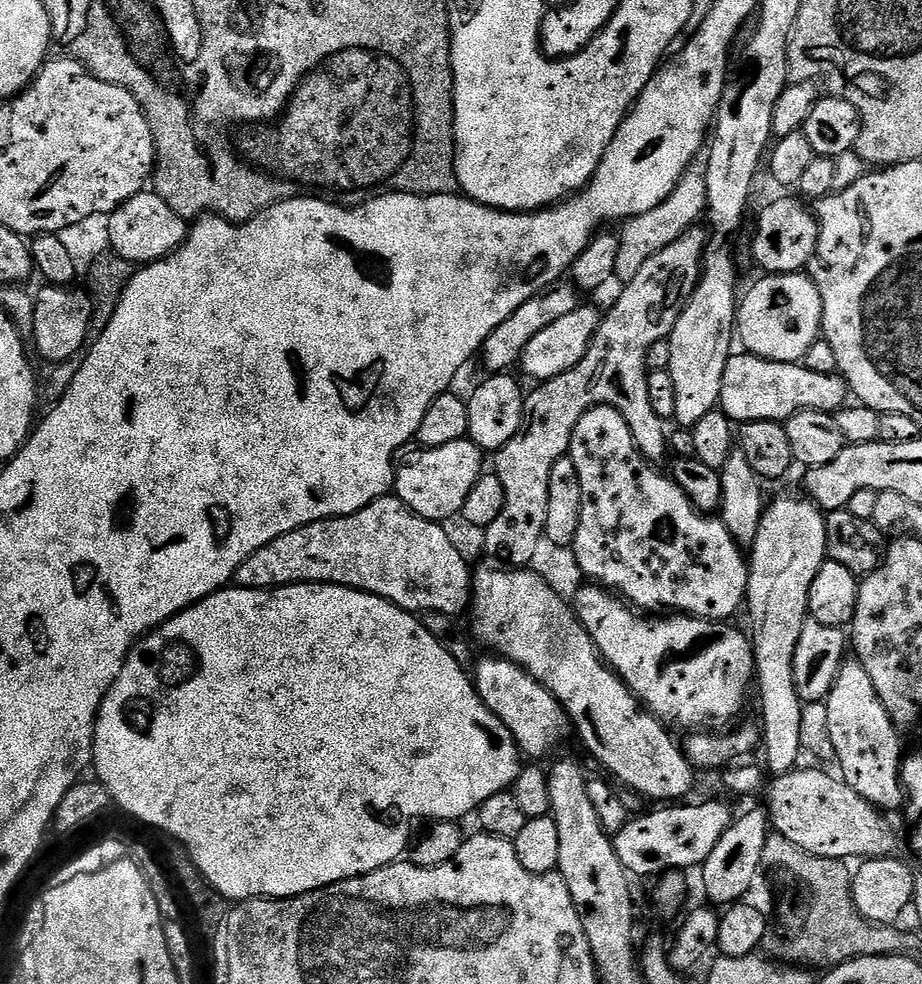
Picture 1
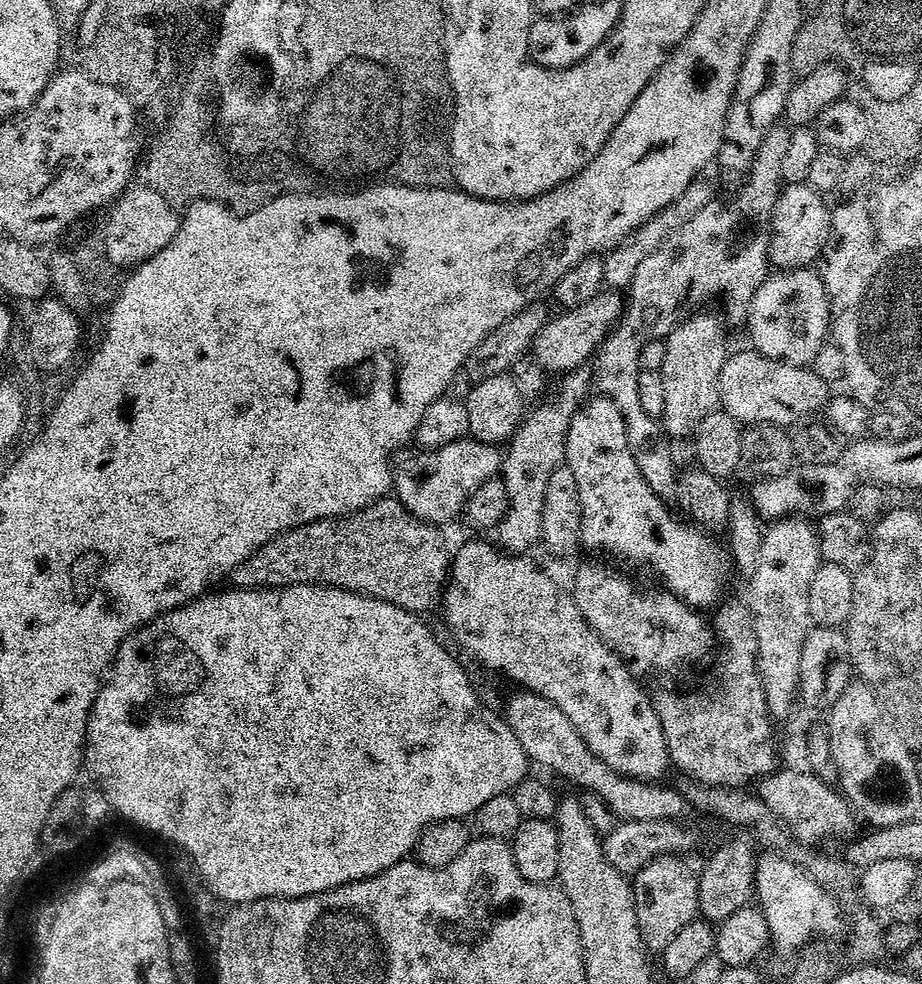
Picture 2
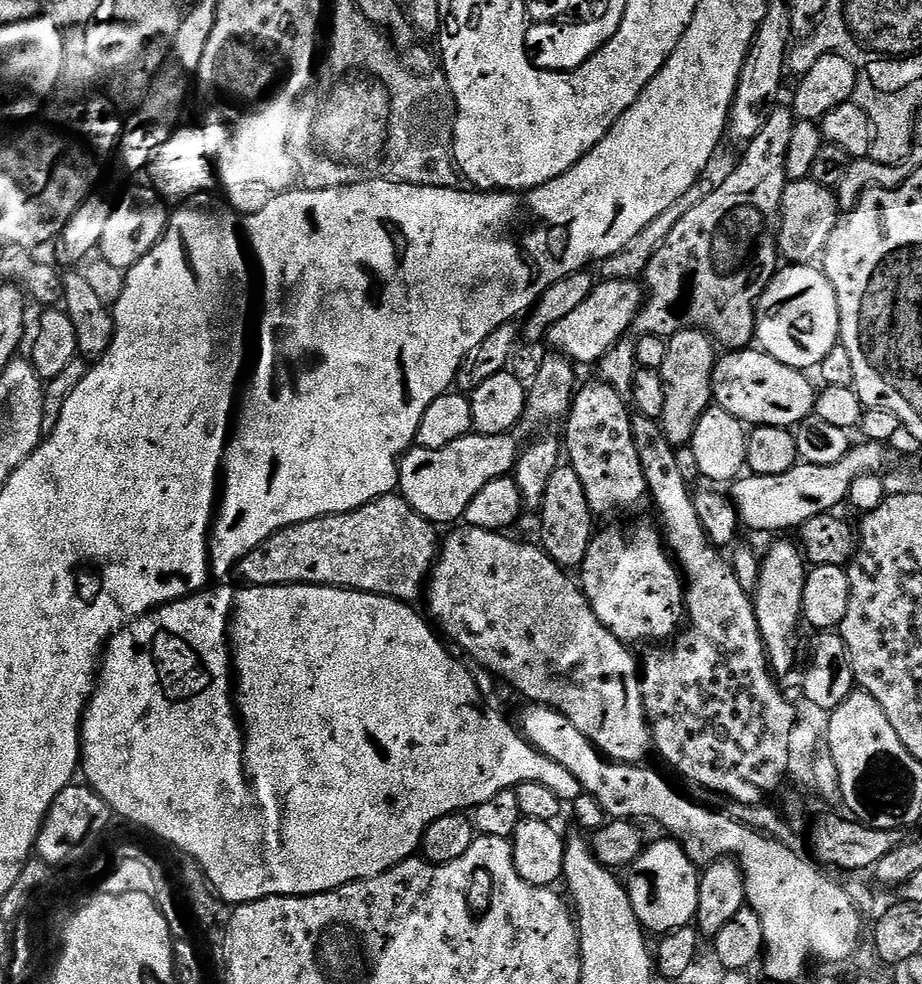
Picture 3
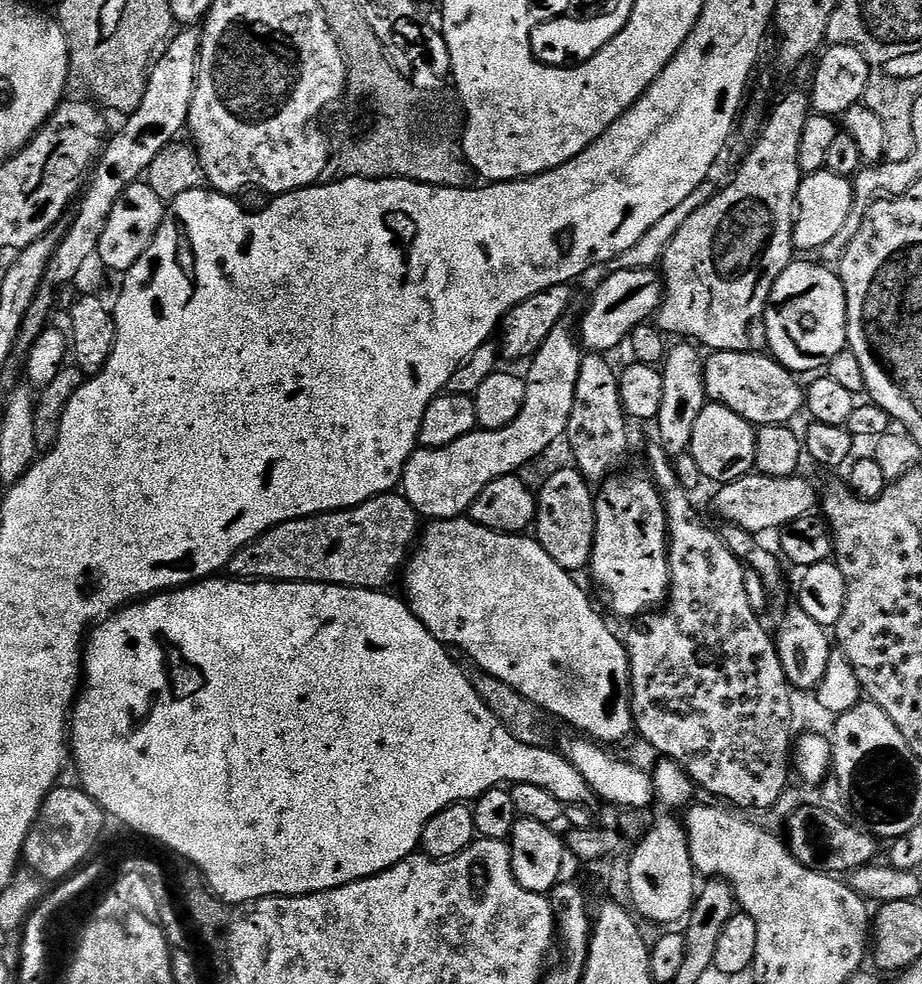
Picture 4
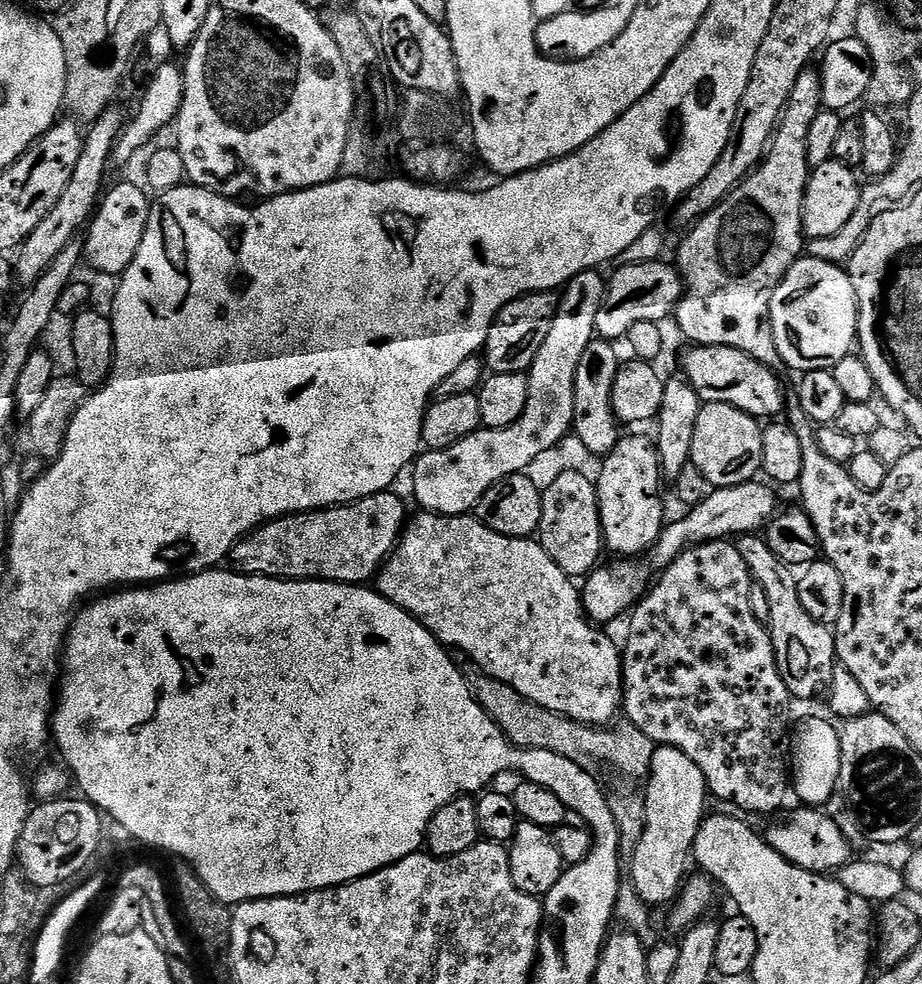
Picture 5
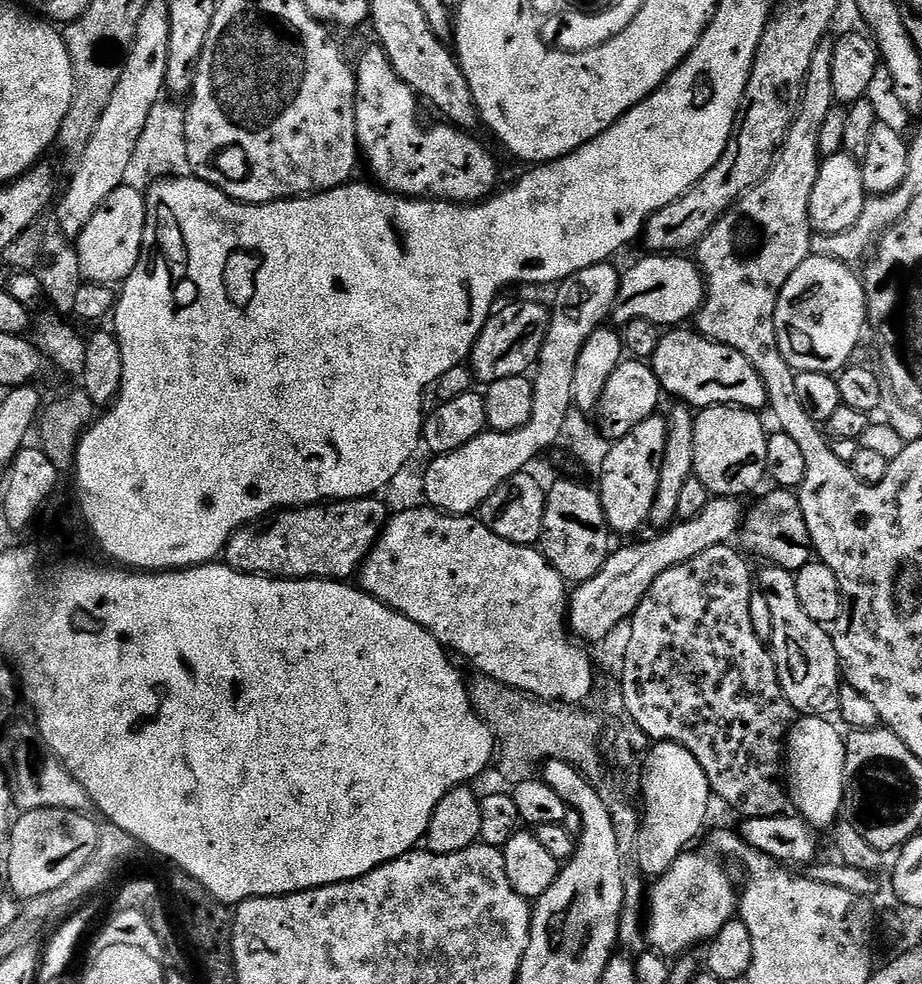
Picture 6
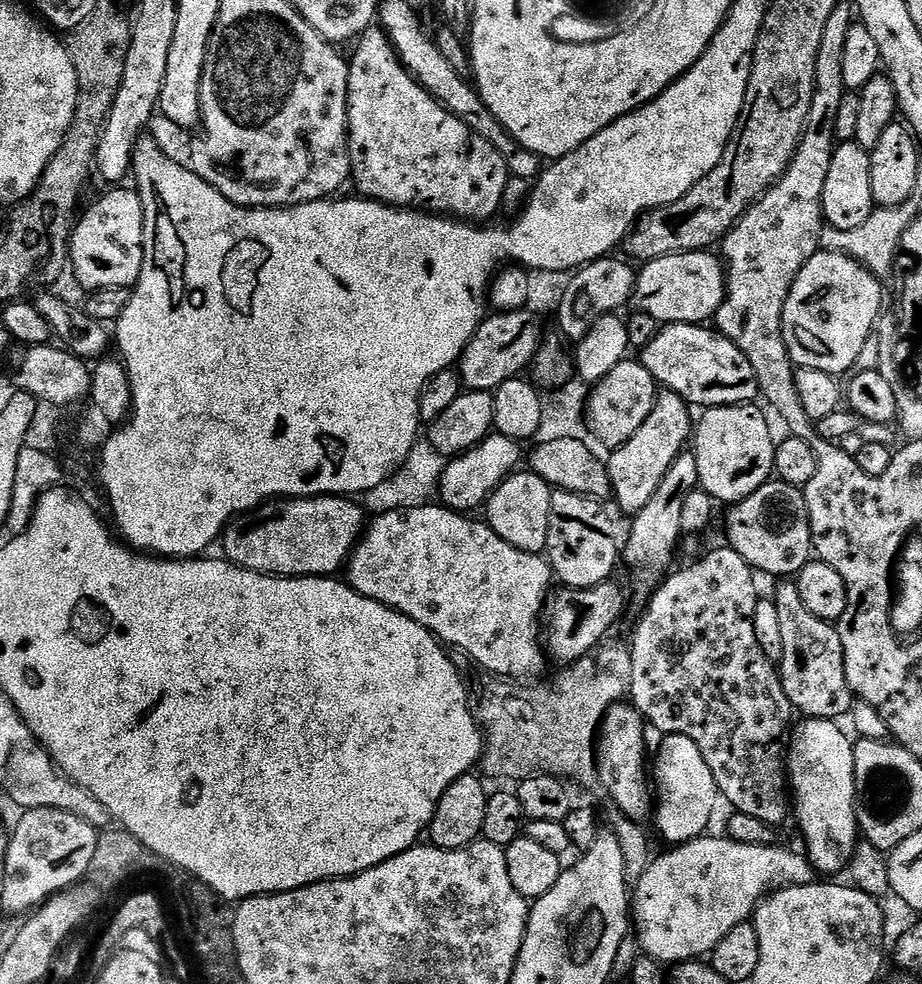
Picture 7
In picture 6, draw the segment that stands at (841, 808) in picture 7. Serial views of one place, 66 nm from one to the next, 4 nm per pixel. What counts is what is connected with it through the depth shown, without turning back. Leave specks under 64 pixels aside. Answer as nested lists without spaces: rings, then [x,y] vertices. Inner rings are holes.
[[[800,716],[786,737],[786,787],[795,811],[813,828],[831,829],[846,808],[846,762],[848,745],[831,719]]]

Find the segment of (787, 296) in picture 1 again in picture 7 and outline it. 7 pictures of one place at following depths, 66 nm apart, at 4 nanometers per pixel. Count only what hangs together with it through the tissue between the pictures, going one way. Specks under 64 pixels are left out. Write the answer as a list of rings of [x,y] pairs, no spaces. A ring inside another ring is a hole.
[[[823,250],[814,253],[810,262],[802,266],[786,298],[786,306],[782,314],[782,334],[790,350],[792,363],[797,368],[822,370],[837,378],[843,377],[843,372],[851,373],[857,367],[855,364],[859,362],[860,355],[864,352],[864,343],[868,339],[869,341],[873,339],[877,321],[885,311],[883,287],[885,288],[885,285],[877,279],[875,273],[849,256]]]

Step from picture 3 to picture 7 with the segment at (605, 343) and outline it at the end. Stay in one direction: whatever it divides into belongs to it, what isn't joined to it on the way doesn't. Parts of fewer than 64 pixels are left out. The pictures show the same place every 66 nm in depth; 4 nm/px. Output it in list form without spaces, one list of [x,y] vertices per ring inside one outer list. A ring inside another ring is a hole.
[[[711,251],[676,252],[673,256],[660,256],[647,261],[637,271],[636,285],[630,301],[633,309],[650,314],[662,326],[665,324],[704,324],[715,317],[728,292],[728,277],[725,265],[719,255],[711,256]]]

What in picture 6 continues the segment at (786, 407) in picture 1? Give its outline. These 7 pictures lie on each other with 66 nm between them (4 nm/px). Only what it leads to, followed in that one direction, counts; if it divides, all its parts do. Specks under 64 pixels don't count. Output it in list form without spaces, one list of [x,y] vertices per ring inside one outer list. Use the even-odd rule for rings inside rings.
[[[684,330],[665,331],[658,342],[658,350],[654,350],[650,361],[660,387],[667,395],[669,392],[670,395],[677,396],[680,399],[677,401],[683,402],[696,410],[720,405],[733,405],[737,408],[751,410],[768,408],[766,386],[762,382],[758,370],[754,370],[754,366],[750,366],[750,362],[746,357],[738,354],[738,350],[734,350],[730,346],[720,344],[716,340],[707,340],[705,336],[701,336],[695,330],[689,330],[689,332],[680,331]]]

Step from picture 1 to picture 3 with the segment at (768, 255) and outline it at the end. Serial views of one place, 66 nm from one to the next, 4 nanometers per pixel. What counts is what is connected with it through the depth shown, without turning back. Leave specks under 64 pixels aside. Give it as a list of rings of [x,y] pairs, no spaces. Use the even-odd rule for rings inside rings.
[[[794,180],[789,182],[782,194],[780,207],[780,238],[778,252],[785,256],[788,264],[807,264],[815,261],[823,253],[826,242],[830,242],[830,234],[836,221],[841,219],[842,209],[838,196],[833,189],[813,180]]]

